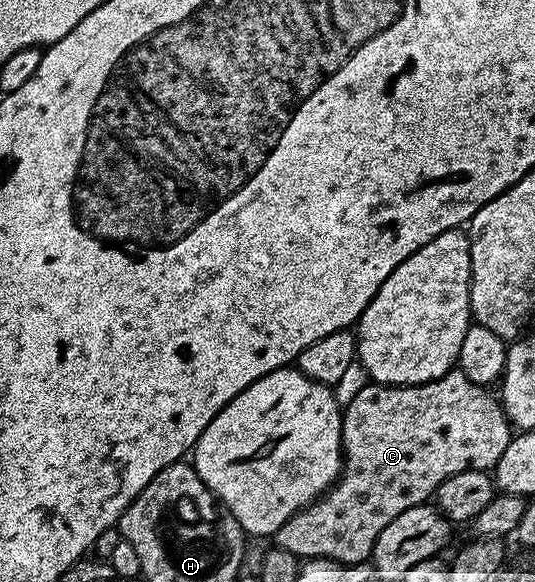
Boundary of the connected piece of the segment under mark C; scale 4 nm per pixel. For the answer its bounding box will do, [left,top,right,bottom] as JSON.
[275,370,511,566]

